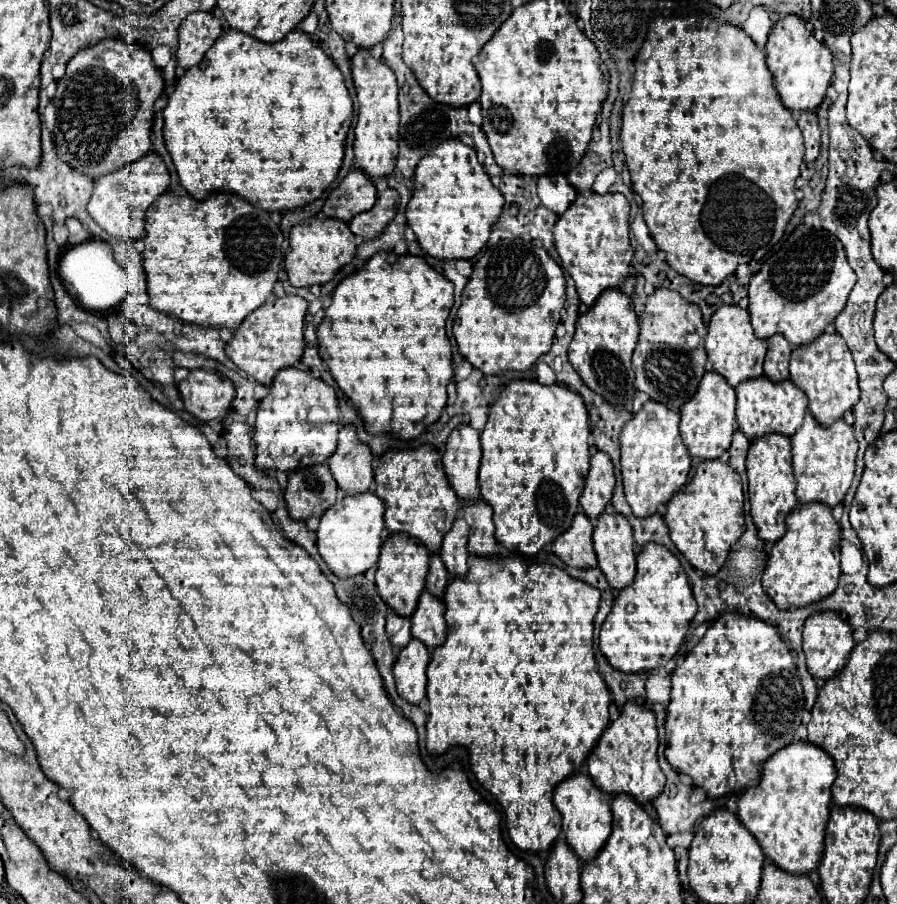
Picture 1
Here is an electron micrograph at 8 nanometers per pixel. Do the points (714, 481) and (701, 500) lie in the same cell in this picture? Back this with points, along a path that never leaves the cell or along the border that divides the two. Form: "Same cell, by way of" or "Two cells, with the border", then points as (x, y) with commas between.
Same cell, by way of (705, 488)

